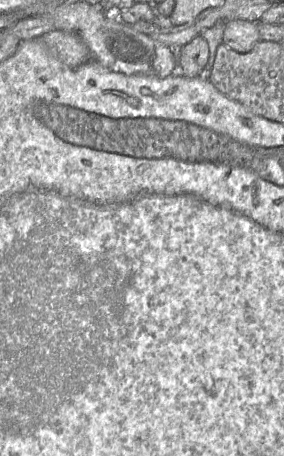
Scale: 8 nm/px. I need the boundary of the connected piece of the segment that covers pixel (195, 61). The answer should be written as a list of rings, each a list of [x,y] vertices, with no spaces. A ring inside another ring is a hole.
[[[199,35],[182,48],[177,49],[177,73],[193,78],[201,76],[209,58],[209,46]]]

